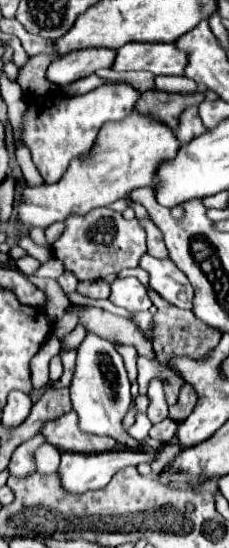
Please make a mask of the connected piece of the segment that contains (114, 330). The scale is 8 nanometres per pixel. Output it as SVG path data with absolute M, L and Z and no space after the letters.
M85 308L79 322L89 330L99 334L101 338L113 344L131 344L137 348L139 356L155 360L155 352L151 342L139 332L139 328L129 320L125 310L107 312L103 308Z

